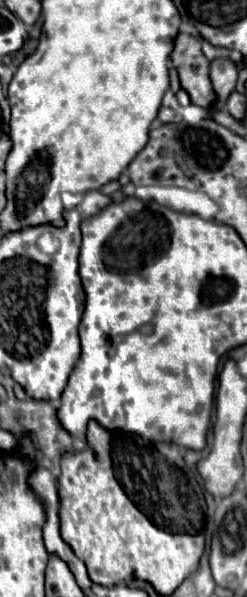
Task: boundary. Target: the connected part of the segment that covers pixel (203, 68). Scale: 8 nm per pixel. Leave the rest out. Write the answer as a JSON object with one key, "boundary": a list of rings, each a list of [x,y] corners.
{"boundary":[[[178,33],[170,61],[180,75],[182,89],[190,95],[190,103],[202,109],[214,107],[218,97],[210,81],[210,61],[202,53],[200,39],[188,33]]]}

